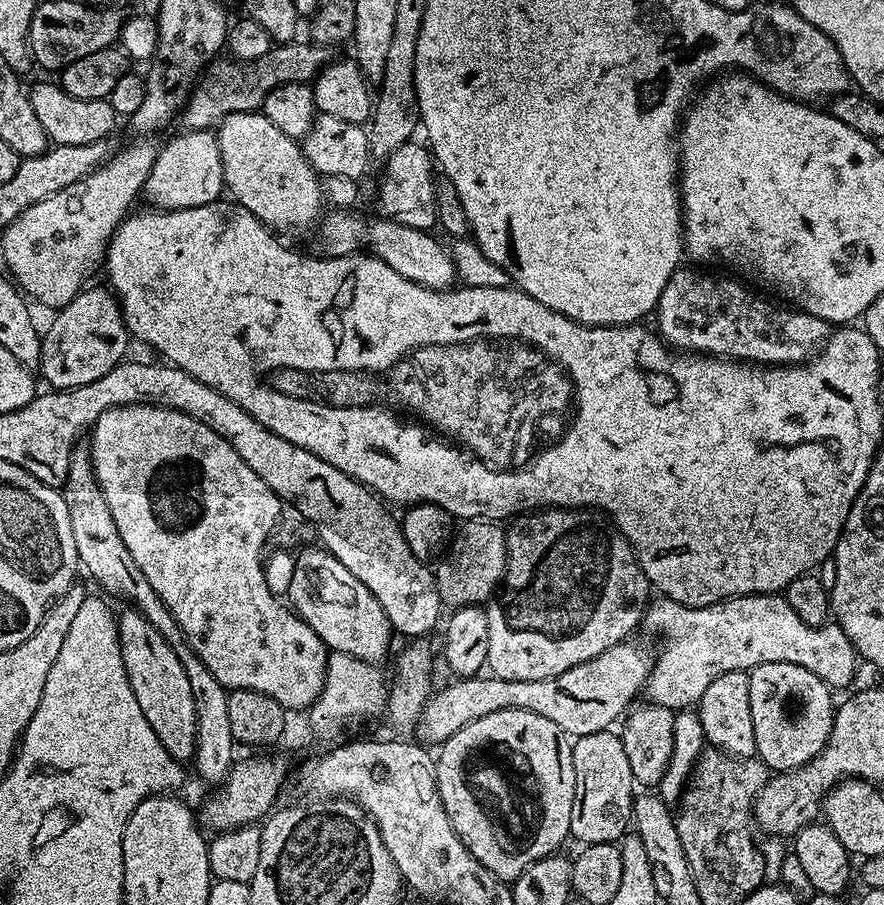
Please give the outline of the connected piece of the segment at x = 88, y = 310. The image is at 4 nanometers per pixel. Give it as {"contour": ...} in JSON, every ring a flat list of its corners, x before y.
{"contour":[[85,287,65,308,59,309,40,342,39,375,49,389,71,390,98,382,129,355,130,333,116,293,104,288]]}

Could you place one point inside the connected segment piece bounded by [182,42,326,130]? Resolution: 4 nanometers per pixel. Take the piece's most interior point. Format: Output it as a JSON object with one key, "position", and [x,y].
{"position":[227,86]}

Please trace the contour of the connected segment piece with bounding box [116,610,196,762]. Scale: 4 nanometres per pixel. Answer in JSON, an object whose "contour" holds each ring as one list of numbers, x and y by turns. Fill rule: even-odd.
{"contour":[[139,610,131,611,121,611,116,626,130,690,134,690,134,698,138,698,142,714,146,714,146,722,150,722,150,730,158,734,158,742,166,746,174,759,191,761,196,755,196,715,186,670,182,670,182,662,178,662,178,654,174,654,170,642,150,626]]}

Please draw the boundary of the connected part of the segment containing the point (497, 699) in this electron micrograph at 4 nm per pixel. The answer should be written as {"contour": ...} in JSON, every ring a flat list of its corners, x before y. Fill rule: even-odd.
{"contour":[[629,638,610,646,610,650,602,650,598,658,590,658,590,662,582,662,554,678,503,680,491,674,456,678,451,681,453,684,437,687,432,692,421,710,416,735,425,745,439,746,458,734,462,726,498,710,530,710,542,714,542,718,550,718,569,738,607,732,616,719,617,723,629,711,631,700,639,692,641,695,652,673,653,659,653,649,639,644,636,638]]}

